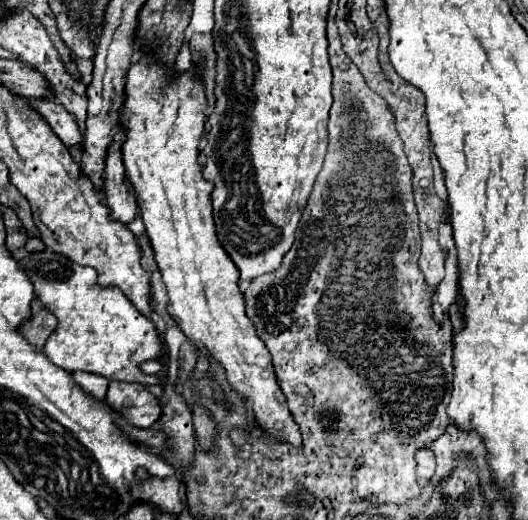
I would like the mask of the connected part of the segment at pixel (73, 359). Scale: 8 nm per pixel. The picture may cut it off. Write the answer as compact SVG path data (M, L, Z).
M52 250L32 252L18 260L28 278L32 278L36 298L58 318L56 330L48 336L44 354L48 360L68 372L84 370L102 374L108 380L162 384L156 376L140 372L140 364L162 354L162 342L156 326L142 316L118 288L98 286L96 270L80 266Z

